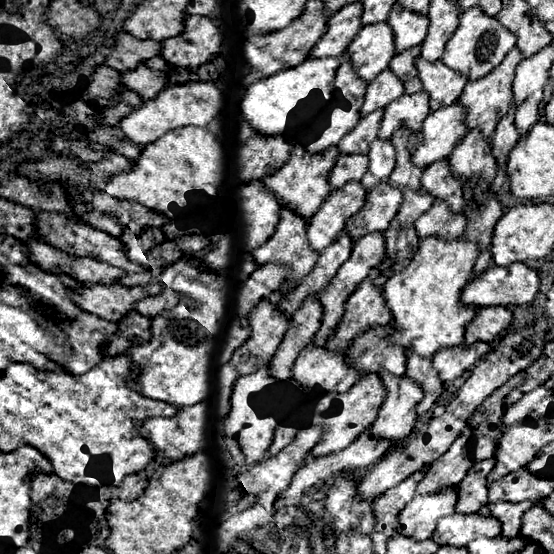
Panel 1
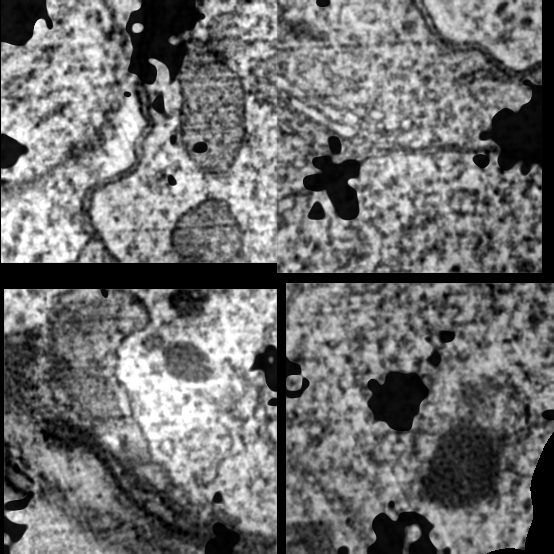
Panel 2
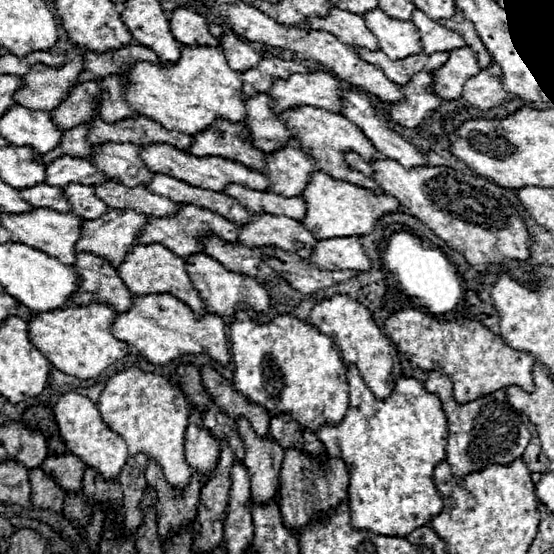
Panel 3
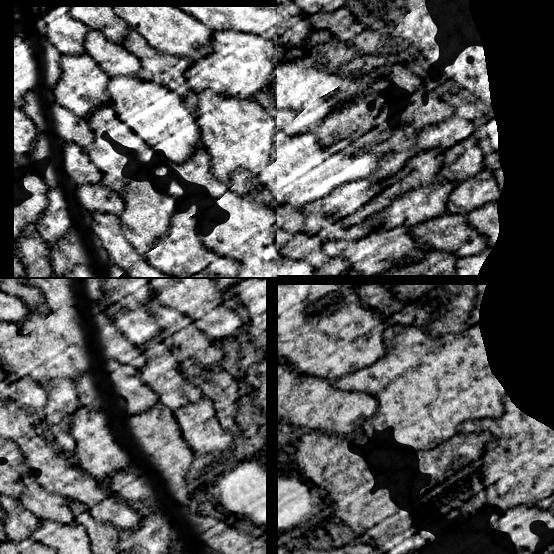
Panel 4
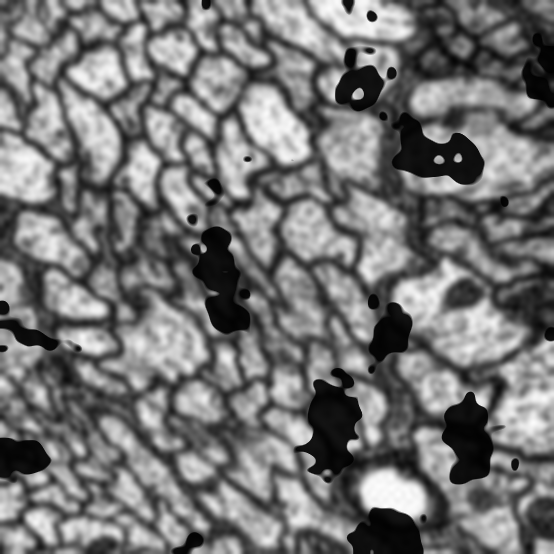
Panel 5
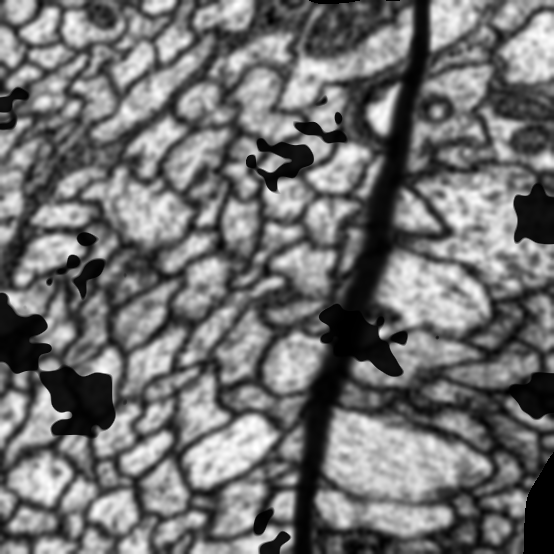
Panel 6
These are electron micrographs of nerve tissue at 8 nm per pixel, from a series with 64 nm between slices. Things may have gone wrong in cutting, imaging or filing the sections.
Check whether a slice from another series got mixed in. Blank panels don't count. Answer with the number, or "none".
2

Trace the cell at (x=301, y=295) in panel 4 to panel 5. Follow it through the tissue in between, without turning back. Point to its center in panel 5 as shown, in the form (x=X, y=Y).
(x=451, y=311)

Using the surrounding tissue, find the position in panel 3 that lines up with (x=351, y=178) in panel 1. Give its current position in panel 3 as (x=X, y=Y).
(x=86, y=194)

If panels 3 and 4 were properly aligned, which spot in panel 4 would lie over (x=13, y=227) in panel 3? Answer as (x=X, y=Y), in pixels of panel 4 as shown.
(x=96, y=117)

